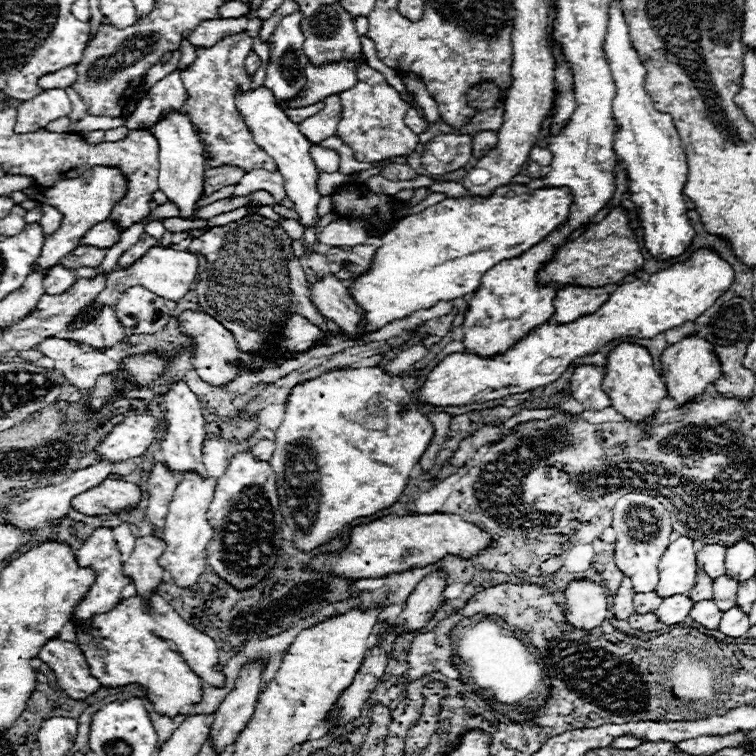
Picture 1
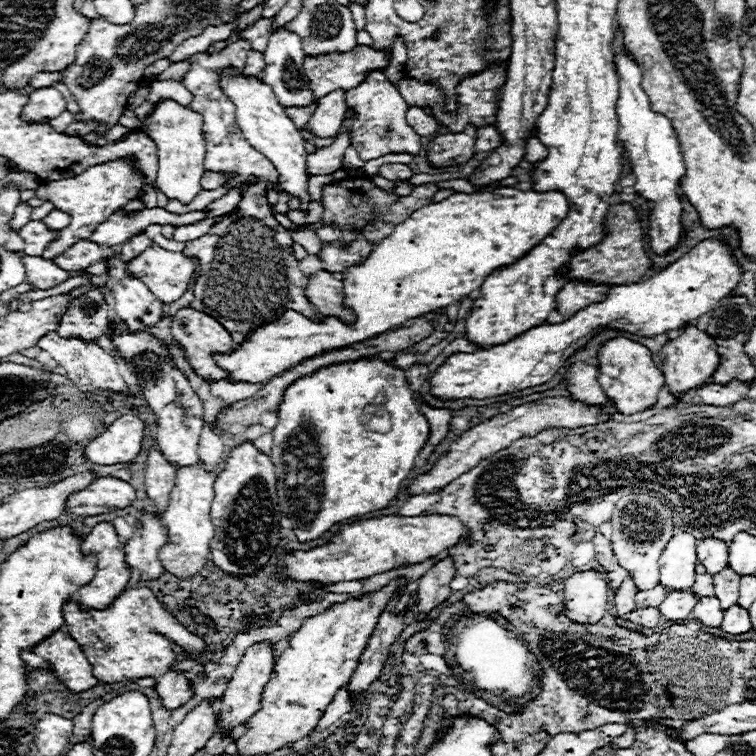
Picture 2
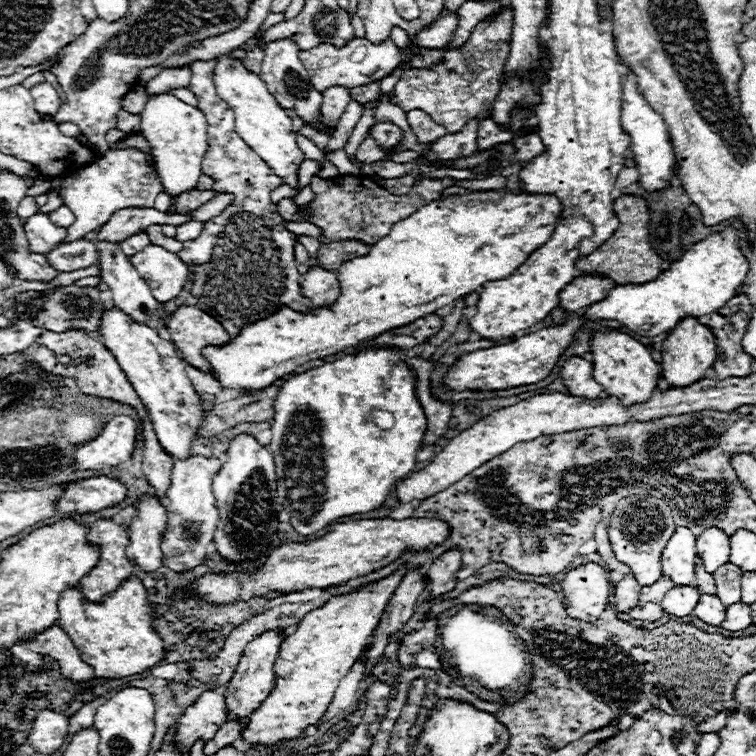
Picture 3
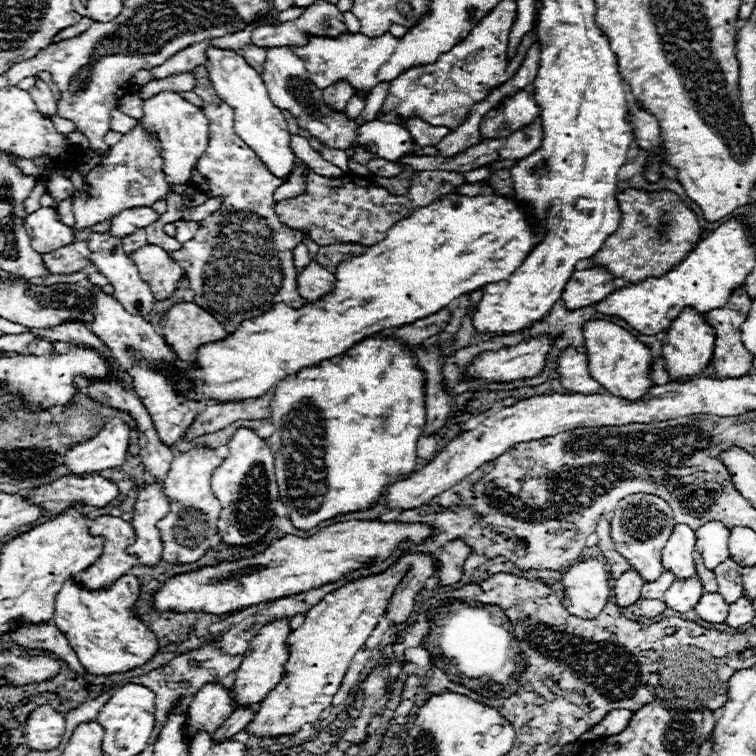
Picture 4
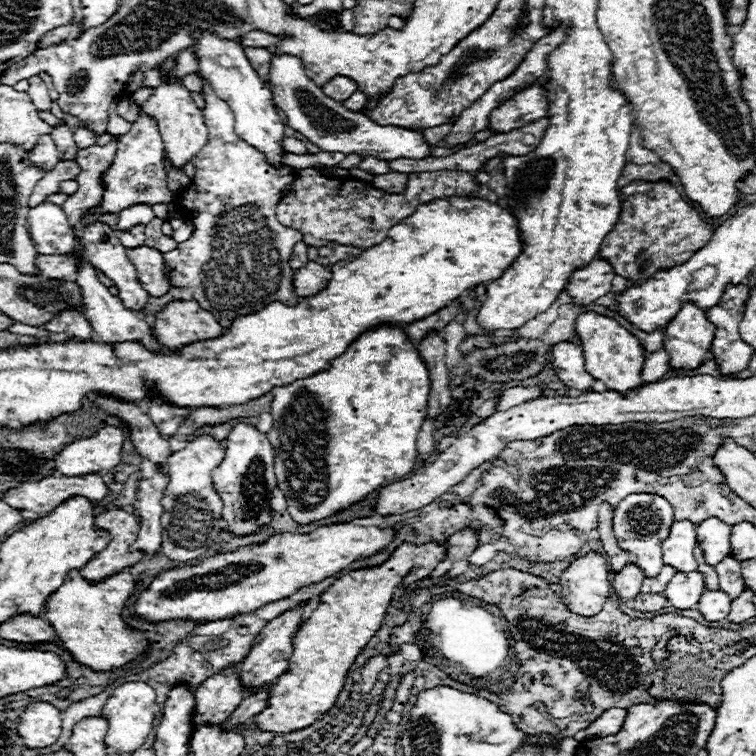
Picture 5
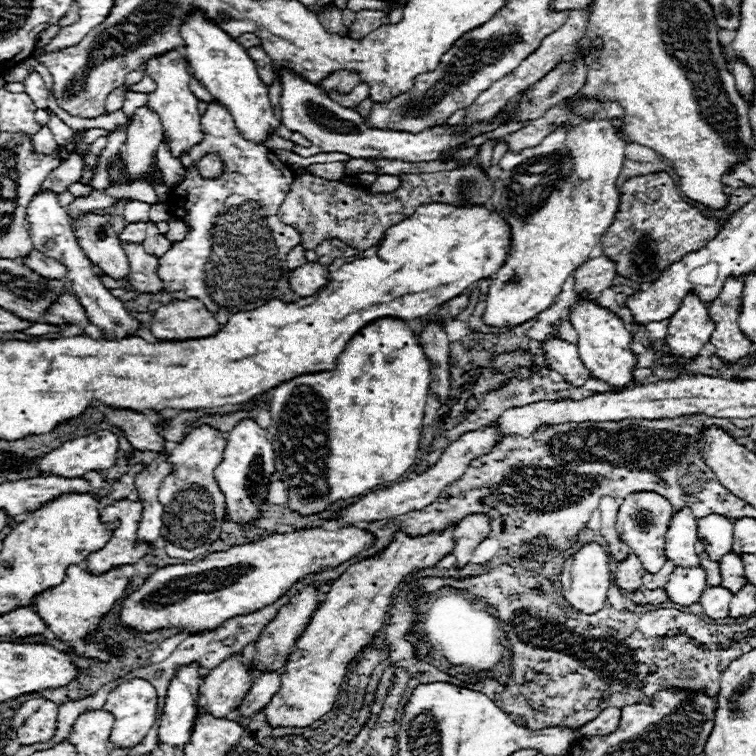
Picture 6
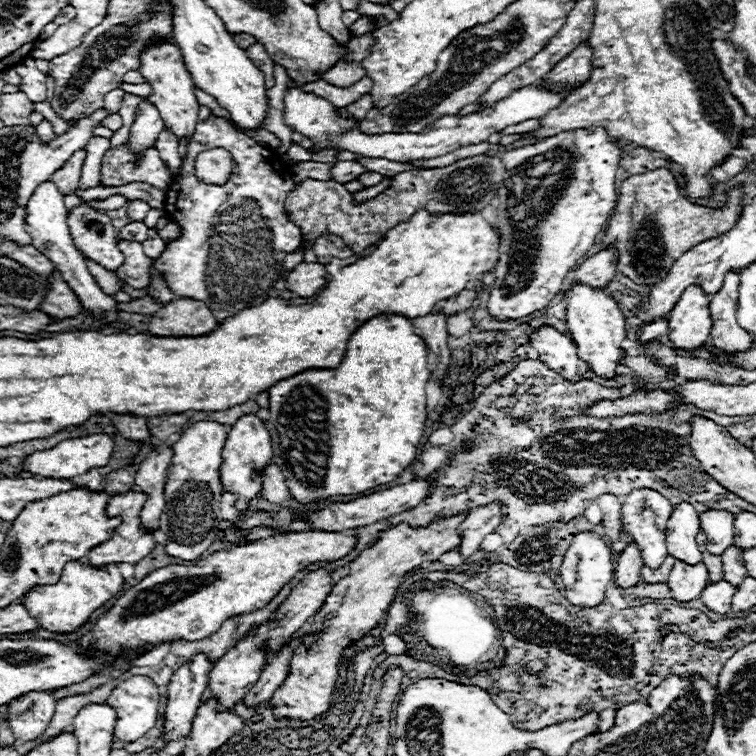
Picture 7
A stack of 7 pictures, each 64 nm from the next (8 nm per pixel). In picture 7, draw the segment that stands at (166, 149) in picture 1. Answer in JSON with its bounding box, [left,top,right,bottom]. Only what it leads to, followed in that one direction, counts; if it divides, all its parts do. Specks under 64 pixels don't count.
[140,42,200,142]

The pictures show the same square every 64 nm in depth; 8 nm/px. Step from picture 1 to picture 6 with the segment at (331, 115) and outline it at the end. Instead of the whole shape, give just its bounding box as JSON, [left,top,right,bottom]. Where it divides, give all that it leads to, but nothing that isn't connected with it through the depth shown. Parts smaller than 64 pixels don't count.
[320,70,360,94]

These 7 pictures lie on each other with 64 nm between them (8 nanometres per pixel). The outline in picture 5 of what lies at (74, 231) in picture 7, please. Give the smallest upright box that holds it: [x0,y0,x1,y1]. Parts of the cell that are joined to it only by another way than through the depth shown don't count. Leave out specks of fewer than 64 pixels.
[80,222,150,312]

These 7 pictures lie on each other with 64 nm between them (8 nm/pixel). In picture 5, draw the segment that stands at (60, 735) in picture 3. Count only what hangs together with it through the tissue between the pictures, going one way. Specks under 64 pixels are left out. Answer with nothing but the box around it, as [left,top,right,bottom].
[18,702,62,748]

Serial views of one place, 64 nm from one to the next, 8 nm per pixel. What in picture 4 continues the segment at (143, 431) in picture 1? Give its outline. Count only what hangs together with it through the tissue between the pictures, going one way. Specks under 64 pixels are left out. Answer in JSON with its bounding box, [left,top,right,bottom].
[64,418,130,474]

